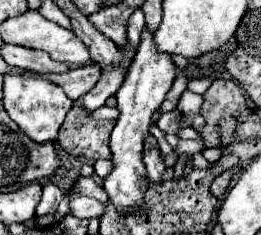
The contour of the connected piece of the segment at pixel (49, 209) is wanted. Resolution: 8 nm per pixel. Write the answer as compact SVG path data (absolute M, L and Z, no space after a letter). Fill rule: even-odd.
M46 183L46 185L44 185L42 199L40 199L38 207L36 207L36 217L52 215L52 213L56 211L56 207L58 207L58 203L60 203L60 197L62 197L62 195L64 195L64 193L62 193L62 191L60 191L56 185Z

